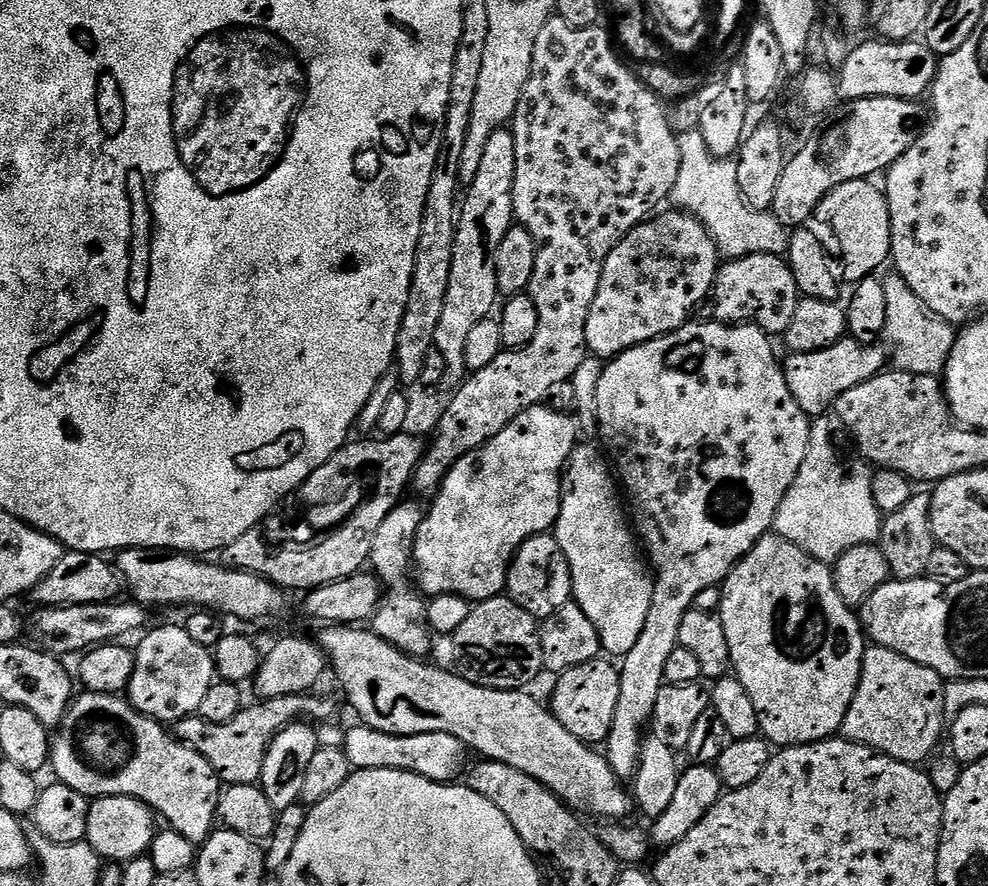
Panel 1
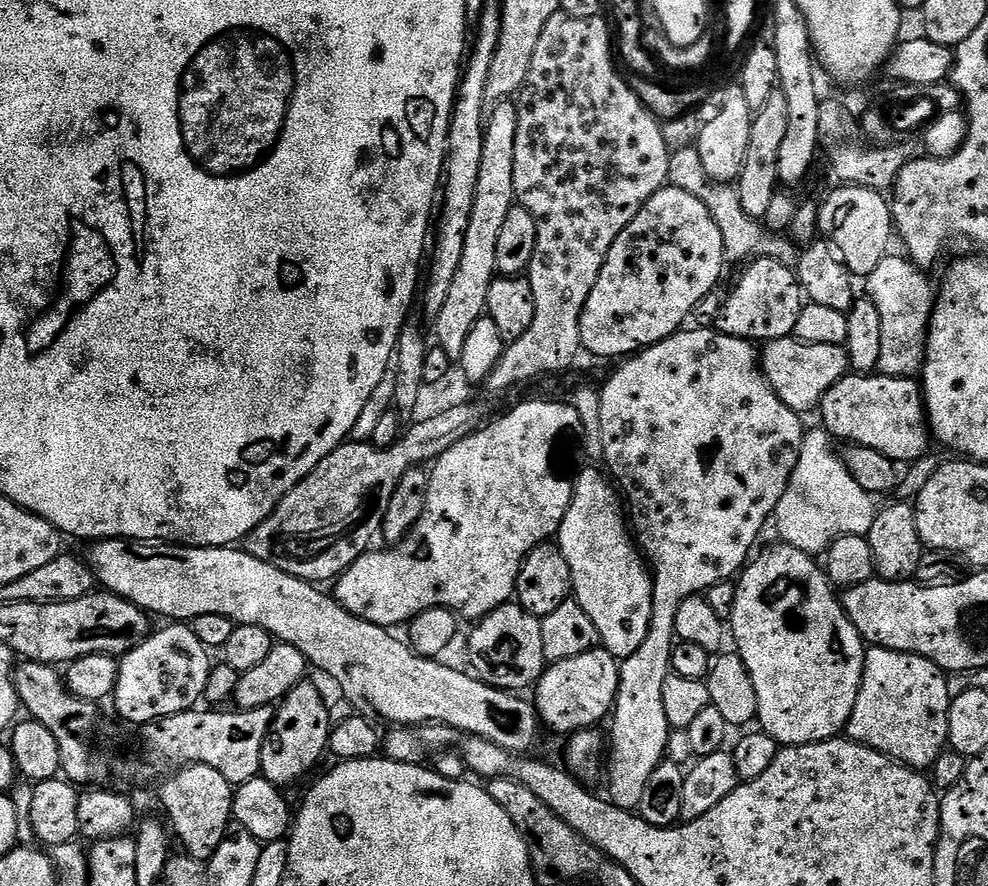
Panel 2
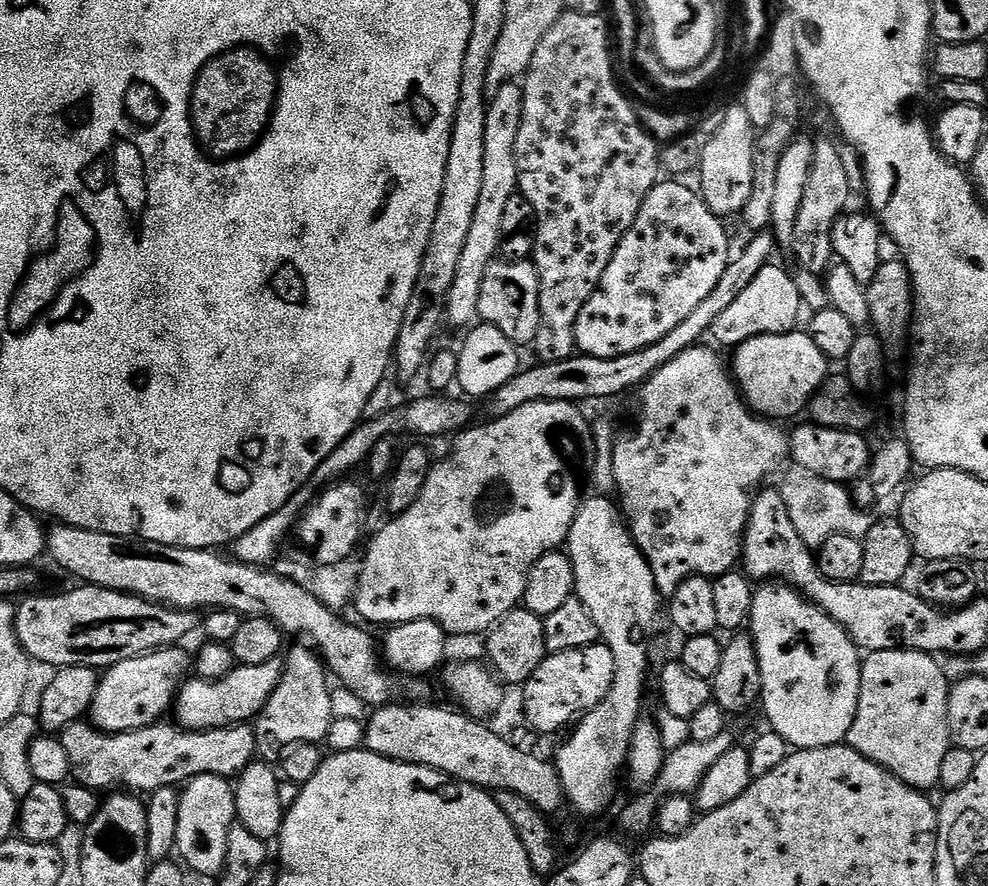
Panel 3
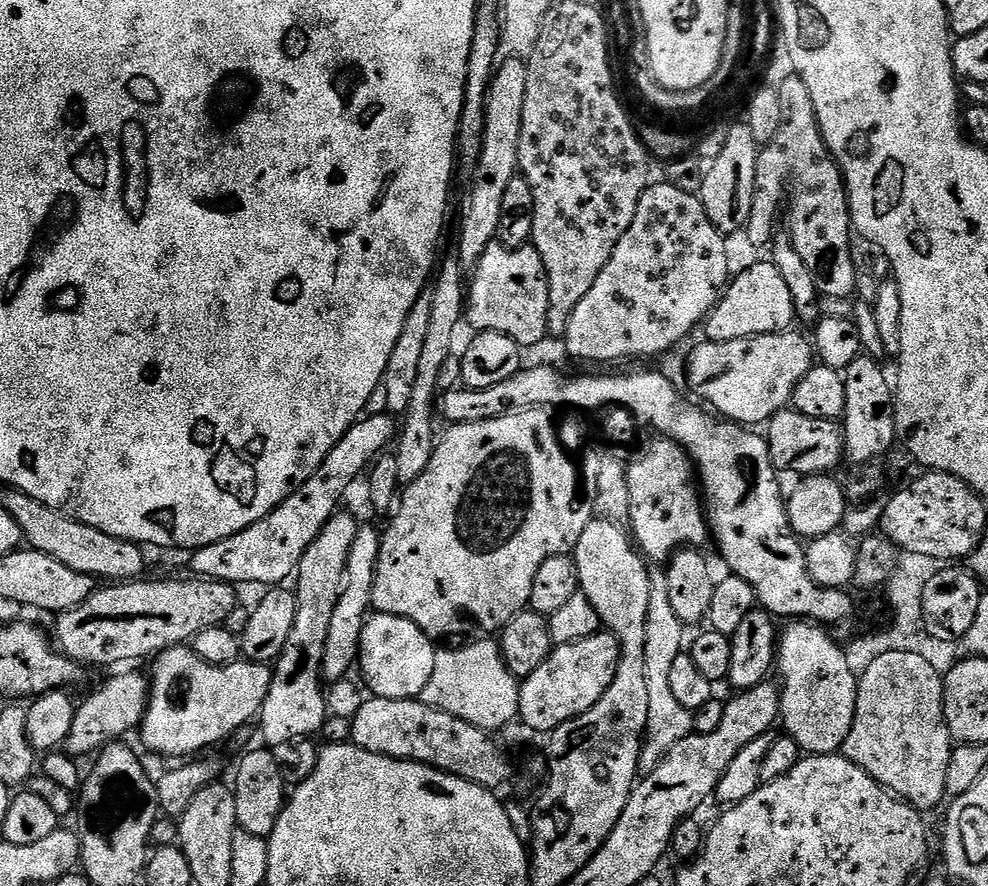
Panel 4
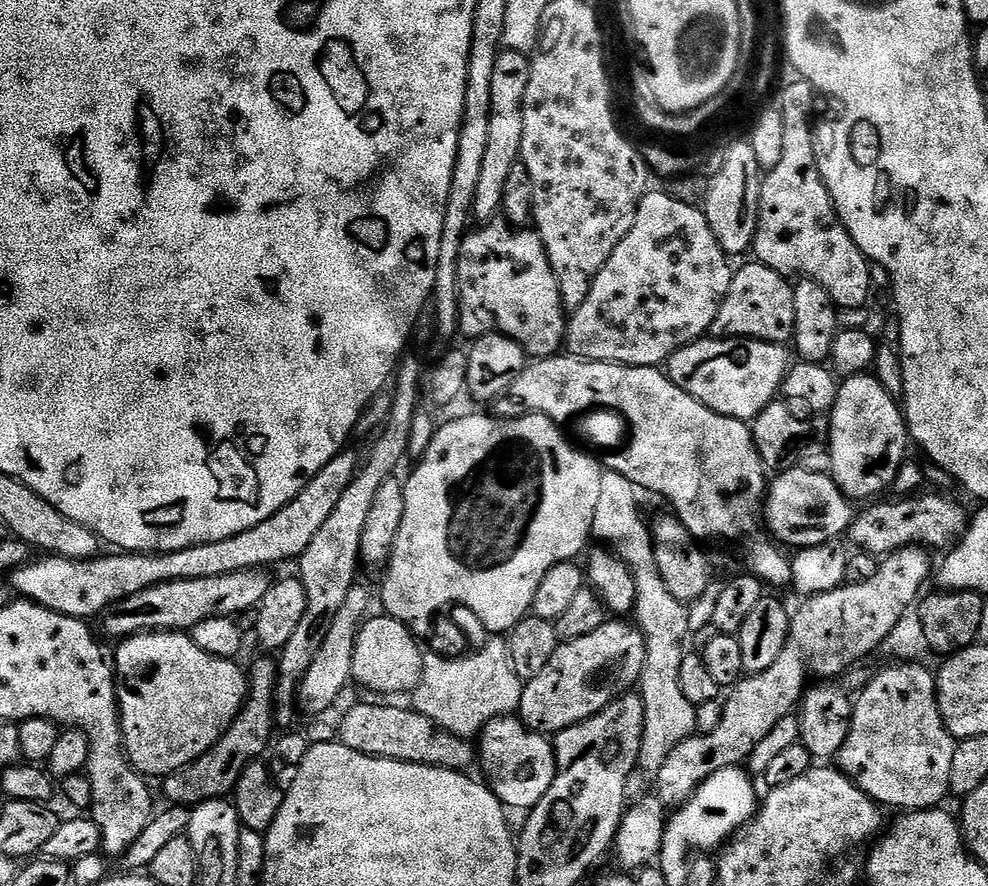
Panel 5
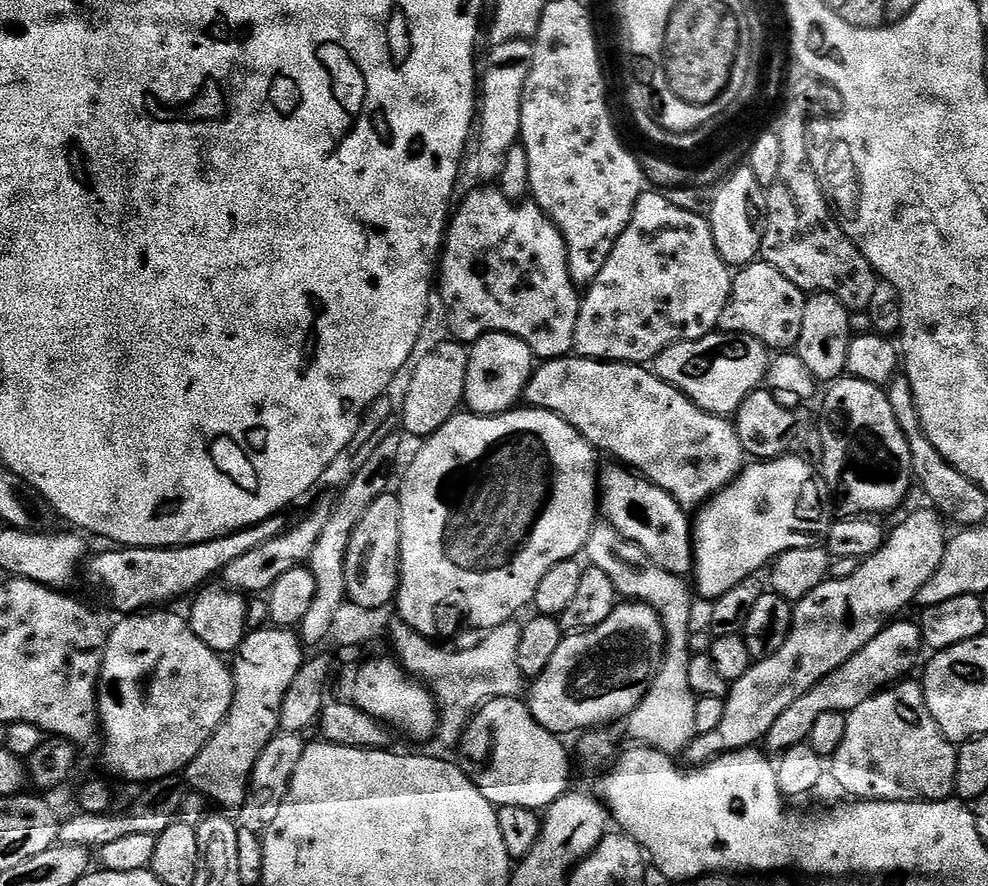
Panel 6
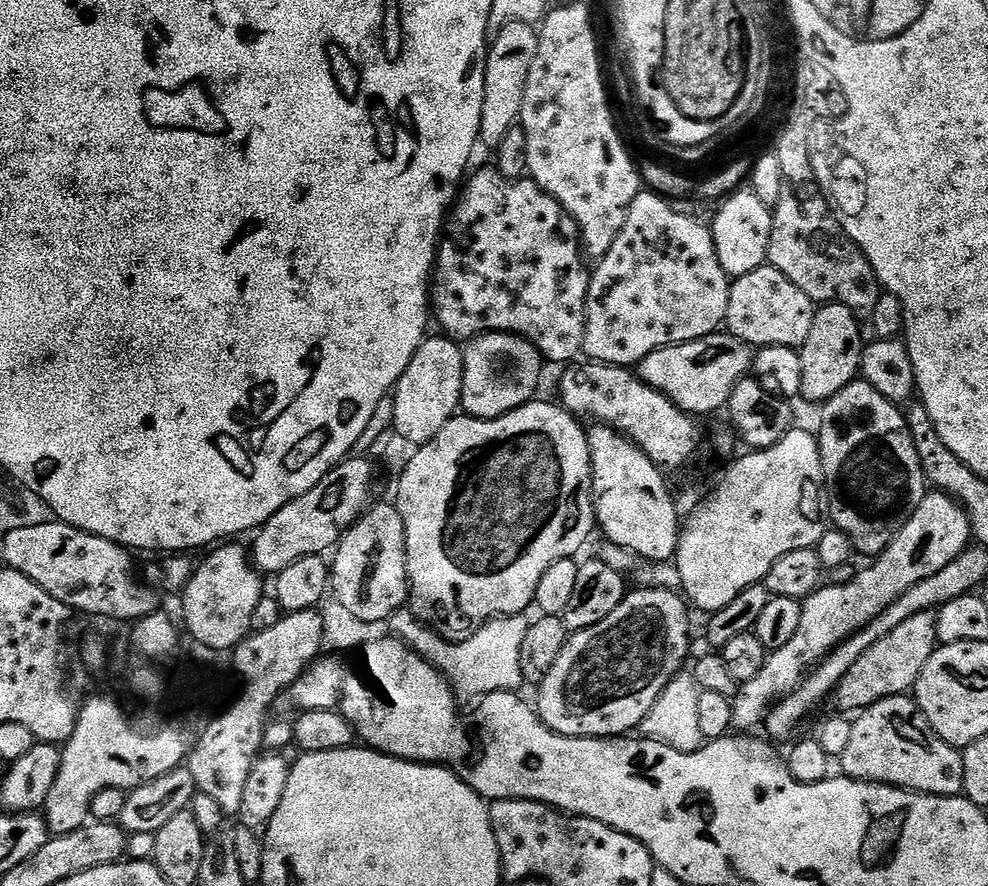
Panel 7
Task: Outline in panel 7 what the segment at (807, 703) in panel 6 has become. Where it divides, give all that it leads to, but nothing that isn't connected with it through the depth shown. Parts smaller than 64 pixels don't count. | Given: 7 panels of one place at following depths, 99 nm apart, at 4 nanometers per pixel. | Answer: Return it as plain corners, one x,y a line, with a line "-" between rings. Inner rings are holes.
935,611
919,612
906,618
902,626
890,630
886,638
874,642
874,646
870,646
870,650
863,652
858,662
854,662
850,670
846,670
846,674
834,693
834,701
836,700
837,706
840,707
837,709
863,710
891,696
911,693
918,682
918,674
922,674
922,666
930,662
937,647

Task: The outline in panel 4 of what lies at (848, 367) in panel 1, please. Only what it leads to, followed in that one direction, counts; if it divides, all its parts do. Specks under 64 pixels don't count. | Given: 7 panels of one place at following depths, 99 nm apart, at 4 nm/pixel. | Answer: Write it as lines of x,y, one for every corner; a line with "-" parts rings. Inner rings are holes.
796,330
776,332
772,336
751,336
734,342
703,343
688,356
688,384
705,400
705,405
713,404
723,419
741,426
767,425
774,414
789,407
794,386
798,386
798,382
802,382
804,375
814,367
813,345
809,337
807,340
799,336

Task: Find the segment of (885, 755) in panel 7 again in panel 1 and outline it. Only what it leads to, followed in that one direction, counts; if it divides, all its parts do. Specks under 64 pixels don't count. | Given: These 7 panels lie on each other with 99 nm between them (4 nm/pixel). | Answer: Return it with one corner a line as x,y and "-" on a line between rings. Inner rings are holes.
872,646
864,653
858,690
844,719
843,739
867,744
886,756
919,765
937,751
940,731
945,731
945,681
934,669
922,666
888,648

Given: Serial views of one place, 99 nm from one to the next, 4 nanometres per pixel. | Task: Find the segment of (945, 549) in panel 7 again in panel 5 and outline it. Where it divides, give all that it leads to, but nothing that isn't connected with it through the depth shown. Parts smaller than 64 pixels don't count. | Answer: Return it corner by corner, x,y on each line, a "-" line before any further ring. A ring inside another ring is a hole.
911,546
899,548
892,555
883,557
879,561
875,574
855,582
845,582
839,588
823,592
817,596
809,596
803,601
800,609
791,613
788,621
788,637
786,646
782,646
782,654
778,654
774,666
765,672
753,672
745,675
740,683
727,693
722,710
722,722
714,726
714,730
686,738
662,762
662,766
654,773
656,785
649,796
644,796
636,805
629,807
624,813
620,829
616,835
614,856
624,870
639,870
649,867
659,857
664,825
668,823
670,813
677,806
684,804
696,793
696,788
706,778
710,778
718,770
734,768
743,765
754,746
774,730
775,724
782,718
793,715
794,709
799,705
809,683
808,676
816,678
836,678
836,675
847,673
857,663
859,656
864,656
874,648
880,648
888,635
897,626
905,612
917,601
921,595
920,586
933,571
934,564
928,561
929,553
923,547

